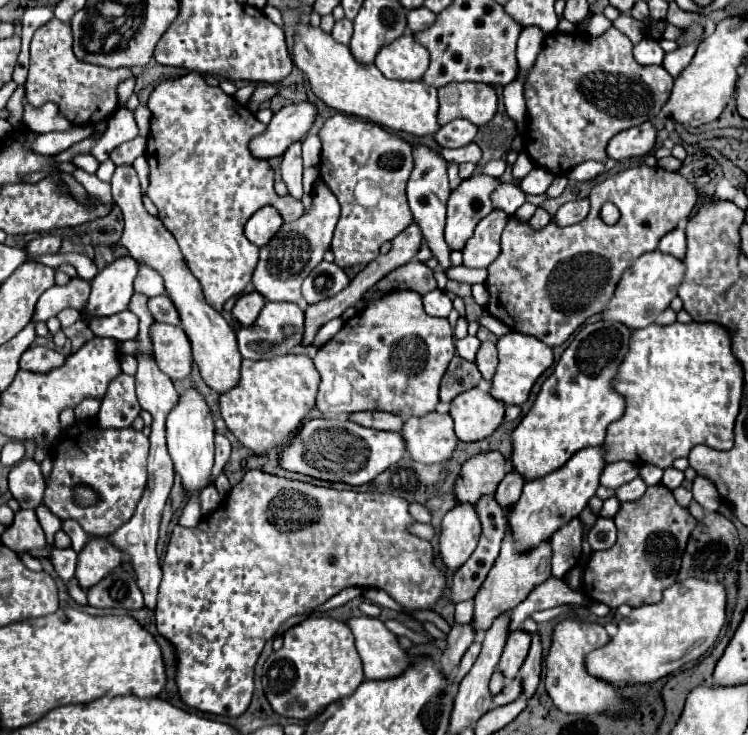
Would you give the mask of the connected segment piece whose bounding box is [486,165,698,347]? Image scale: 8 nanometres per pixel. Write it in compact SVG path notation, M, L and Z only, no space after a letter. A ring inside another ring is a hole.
M640 165L620 171L596 185L590 191L590 203L590 215L584 221L568 227L560 227L550 221L542 229L532 229L528 221L520 221L514 215L508 217L508 223L502 231L502 251L492 263L492 275L488 275L486 279L486 291L490 297L486 311L490 311L492 317L506 323L512 331L538 337L550 347L562 345L578 325L582 325L588 317L600 313L608 305L610 297L614 295L614 287L618 285L622 273L632 265L632 261L636 261L646 251L654 251L662 235L666 235L678 225L680 219L692 213L698 203L698 191L680 173L666 171L662 167ZM608 201L620 209L620 221L616 225L606 225L600 219L600 209Z

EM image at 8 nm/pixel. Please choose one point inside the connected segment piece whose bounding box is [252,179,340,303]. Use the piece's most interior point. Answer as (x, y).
(285, 262)

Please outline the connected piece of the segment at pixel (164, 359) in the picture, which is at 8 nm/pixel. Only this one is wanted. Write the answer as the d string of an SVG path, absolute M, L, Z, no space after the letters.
M154 321L150 327L154 359L170 379L188 377L192 371L192 351L186 333L178 325Z

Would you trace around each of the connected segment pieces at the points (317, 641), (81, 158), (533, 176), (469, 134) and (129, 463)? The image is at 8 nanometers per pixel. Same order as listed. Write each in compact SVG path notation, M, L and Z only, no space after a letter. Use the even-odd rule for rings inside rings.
M308 617L284 633L282 649L274 651L264 663L262 685L268 703L278 715L312 719L326 705L352 695L364 681L362 661L354 647L352 631L346 623L326 617Z
M79 155L78 157L74 157L72 162L78 168L83 169L84 171L86 171L90 174L95 174L100 165L99 162L92 155L90 155L90 157L85 157L84 155Z
M536 165L524 179L520 179L520 187L522 187L524 193L542 195L542 193L546 193L546 189L550 187L552 181L554 181L554 175Z
M454 119L448 125L444 125L438 133L436 133L436 141L442 147L464 147L468 143L474 141L478 133L478 127L474 123L470 123L468 119Z
M76 423L70 431L62 433L52 447L54 469L46 481L44 505L50 507L54 515L64 519L76 519L88 535L112 535L122 523L126 523L138 497L146 487L146 457L148 457L148 437L142 431L110 429L98 431L96 423ZM76 483L86 483L98 491L100 503L92 507L78 507L72 497L72 487Z

